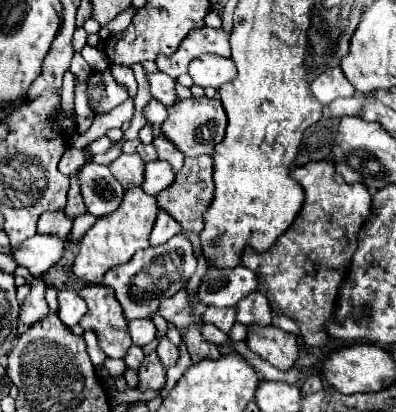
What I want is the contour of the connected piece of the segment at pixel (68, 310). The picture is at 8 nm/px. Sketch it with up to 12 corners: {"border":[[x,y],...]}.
{"border":[[77,291],[59,293],[59,319],[75,327],[85,313],[87,303]]}

